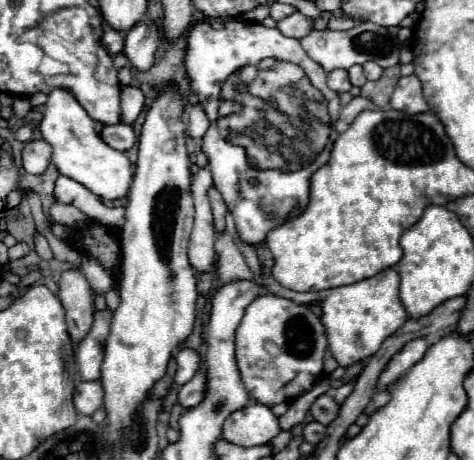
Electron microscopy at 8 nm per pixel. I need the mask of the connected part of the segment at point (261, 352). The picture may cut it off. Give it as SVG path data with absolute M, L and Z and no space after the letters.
M262 294L254 298L236 328L236 362L242 382L254 402L274 406L302 396L322 374L326 330L320 318L288 298Z

